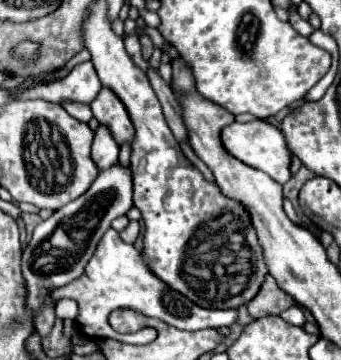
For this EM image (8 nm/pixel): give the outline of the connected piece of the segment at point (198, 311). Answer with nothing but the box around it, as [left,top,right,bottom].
[50,228,238,344]

